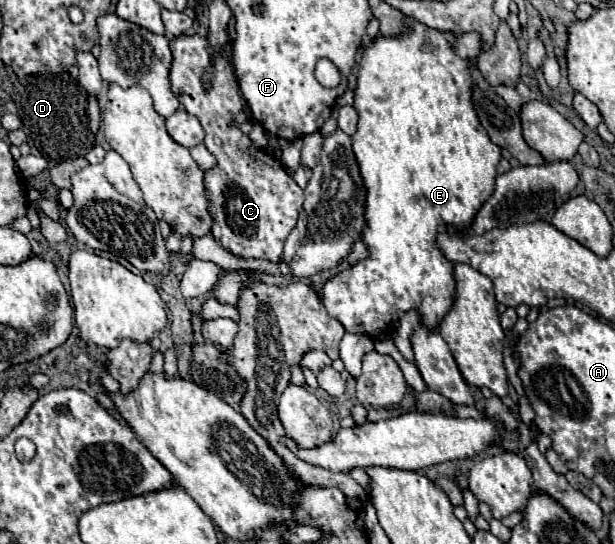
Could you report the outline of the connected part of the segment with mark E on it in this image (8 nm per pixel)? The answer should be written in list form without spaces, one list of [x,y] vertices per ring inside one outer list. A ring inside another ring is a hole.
[[[406,18],[406,28],[408,30],[398,36],[376,36],[370,48],[364,48],[362,66],[358,68],[354,108],[360,118],[358,130],[352,136],[352,148],[368,188],[364,212],[366,230],[362,240],[370,256],[350,270],[326,280],[320,292],[328,314],[336,316],[346,332],[368,336],[386,330],[392,320],[400,318],[410,308],[418,308],[422,312],[422,322],[430,328],[450,310],[454,300],[452,264],[438,250],[436,234],[458,234],[462,226],[470,224],[478,208],[494,192],[496,164],[502,158],[500,148],[480,126],[474,104],[470,104],[470,88],[476,84],[472,78],[476,58],[464,60],[454,52],[454,42],[460,34],[428,28],[410,18]]]

